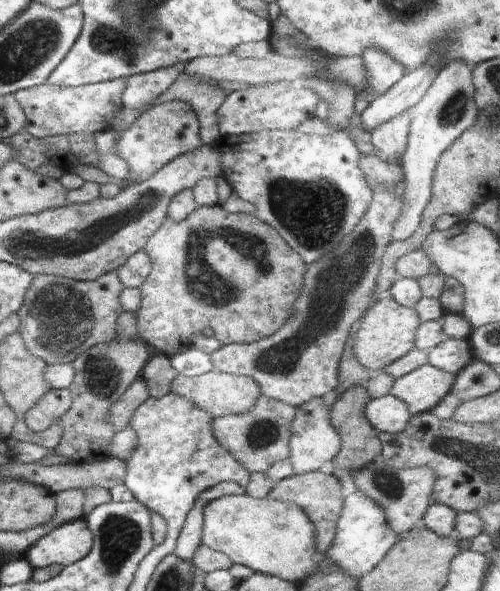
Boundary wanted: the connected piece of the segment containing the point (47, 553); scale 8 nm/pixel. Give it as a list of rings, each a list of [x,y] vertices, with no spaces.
[[[84,518],[54,527],[40,537],[25,553],[33,568],[66,566],[83,559],[94,541]]]

